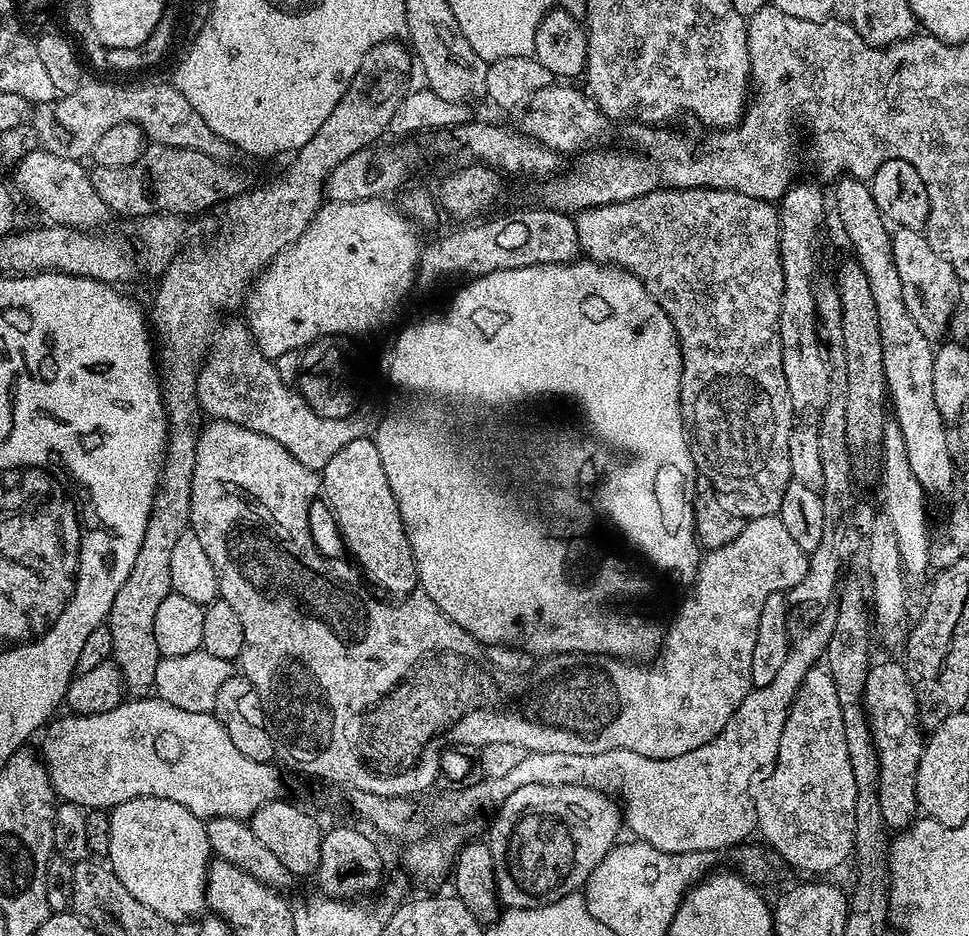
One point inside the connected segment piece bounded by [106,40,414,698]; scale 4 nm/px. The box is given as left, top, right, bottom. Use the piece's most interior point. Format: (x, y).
(212, 273)

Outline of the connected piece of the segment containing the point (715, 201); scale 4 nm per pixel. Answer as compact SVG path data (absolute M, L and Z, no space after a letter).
M678 188L675 190L660 190L664 192L656 192L649 190L646 194L635 196L629 200L622 200L614 204L600 204L596 208L584 208L582 211L575 213L576 229L578 230L578 242L580 243L581 253L589 260L596 260L599 264L611 264L617 268L624 269L625 272L634 274L646 286L646 290L658 302L658 306L662 306L662 310L666 310L666 314L670 318L670 322L676 331L676 340L680 344L680 353L682 354L682 378L680 379L680 409L682 410L682 418L684 419L684 428L688 431L688 445L690 446L690 454L696 463L696 471L701 477L704 476L712 483L712 488L716 492L721 492L726 499L732 503L731 511L735 515L744 517L745 521L754 518L762 518L763 516L774 516L779 513L782 506L782 494L786 494L786 486L790 479L788 471L788 434L790 425L794 420L792 410L792 402L788 398L788 387L786 386L786 374L782 374L782 358L780 348L780 303L782 302L782 290L784 289L784 279L782 278L782 258L780 257L780 213L775 203L767 200L759 200L758 198L747 196L741 192L735 192L733 188Z

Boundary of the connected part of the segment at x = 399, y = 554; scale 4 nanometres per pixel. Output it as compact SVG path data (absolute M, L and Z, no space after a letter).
M363 436L349 442L326 462L322 469L322 500L328 503L344 540L356 555L360 568L380 588L385 588L392 598L406 598L417 591L420 579L398 514L398 502L394 502L394 490L382 470L382 458L378 458L375 439Z

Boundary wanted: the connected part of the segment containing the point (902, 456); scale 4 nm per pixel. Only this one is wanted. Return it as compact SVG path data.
M894 418L885 419L882 436L882 463L878 487L884 495L884 512L886 522L894 530L894 538L898 538L898 554L900 566L909 581L915 582L928 568L928 558L932 548L928 545L928 514L924 510L926 493L924 487L914 478L914 470L910 470L910 458L906 458L906 442L902 442L902 430Z

